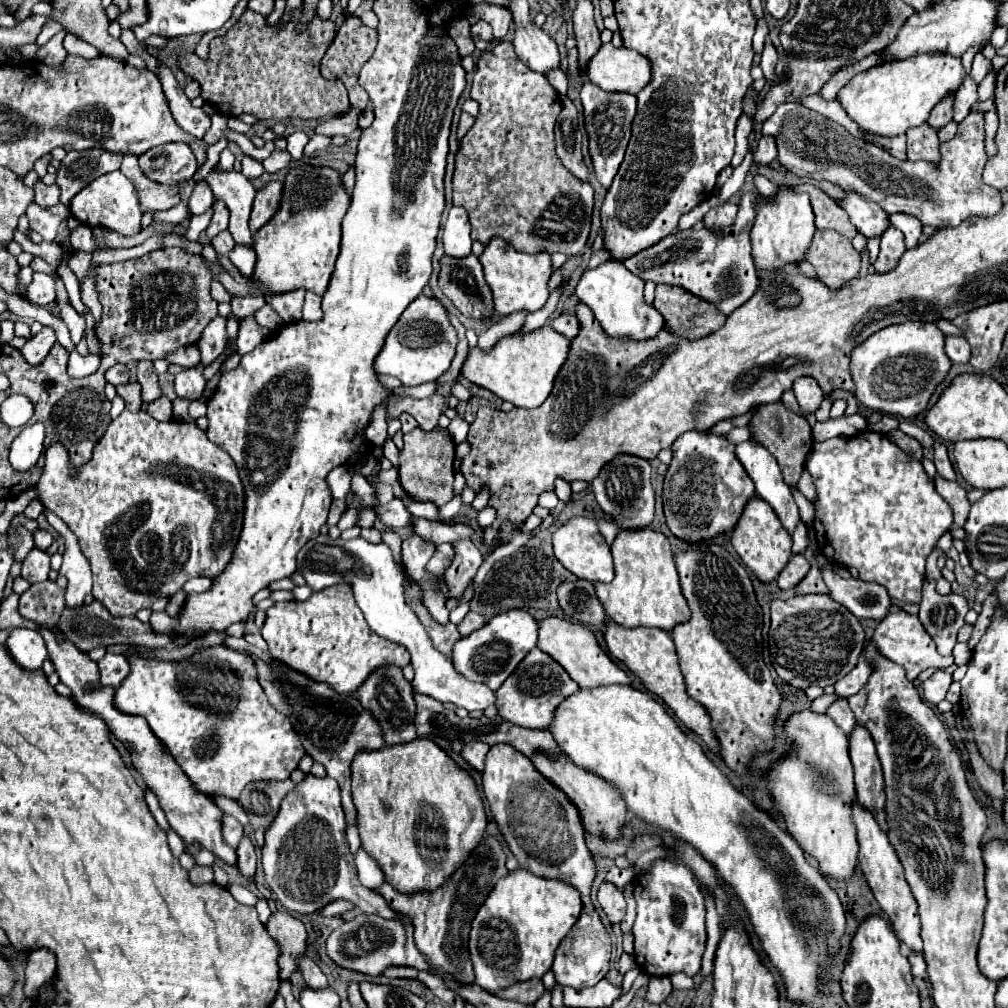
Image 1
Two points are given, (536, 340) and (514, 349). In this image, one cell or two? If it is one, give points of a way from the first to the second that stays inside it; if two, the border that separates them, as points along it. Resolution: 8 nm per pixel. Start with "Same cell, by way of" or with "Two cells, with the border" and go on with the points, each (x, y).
Same cell, by way of (528, 354)

